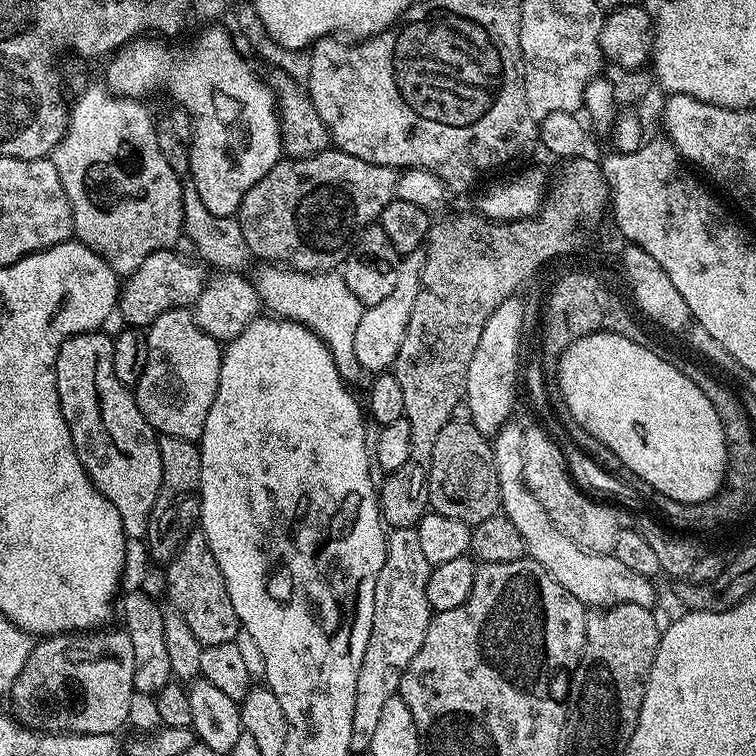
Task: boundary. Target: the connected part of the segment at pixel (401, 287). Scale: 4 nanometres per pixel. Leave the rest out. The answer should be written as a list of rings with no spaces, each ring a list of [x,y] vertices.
[[[412,252],[403,257],[394,290],[390,290],[390,295],[382,298],[382,302],[365,307],[362,322],[358,322],[358,331],[354,333],[354,354],[364,367],[365,373],[379,374],[395,365],[406,330],[413,323],[414,298],[418,298],[420,271],[423,265],[424,258],[420,252]]]

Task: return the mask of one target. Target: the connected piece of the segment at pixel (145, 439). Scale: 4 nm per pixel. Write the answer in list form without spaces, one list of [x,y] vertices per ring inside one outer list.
[[[104,330],[82,332],[62,342],[56,359],[56,389],[60,399],[60,409],[72,435],[72,445],[86,474],[94,482],[96,489],[118,512],[125,537],[144,538],[147,537],[150,514],[154,510],[154,502],[162,486],[160,441],[150,422],[146,422],[142,410],[138,410],[133,389],[118,382],[118,374],[114,374],[112,361],[113,337],[107,336],[106,333]]]

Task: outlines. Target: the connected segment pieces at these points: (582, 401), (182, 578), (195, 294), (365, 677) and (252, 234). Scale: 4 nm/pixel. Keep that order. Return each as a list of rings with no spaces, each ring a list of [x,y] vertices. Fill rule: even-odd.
[[[590,333],[579,337],[558,357],[555,380],[574,421],[608,446],[617,461],[644,479],[652,492],[669,496],[673,505],[706,503],[720,491],[727,474],[727,444],[722,422],[710,399],[683,373],[682,368],[663,360],[650,349],[648,344],[639,344],[622,334]]]
[[[203,534],[189,535],[175,556],[168,561],[166,571],[171,607],[182,614],[182,618],[186,618],[186,626],[190,626],[194,638],[198,638],[198,642],[203,645],[235,641],[238,621],[234,606],[230,606],[230,594],[226,594],[222,570],[218,570],[218,562],[214,562],[214,554],[210,554],[210,546]]]
[[[165,250],[150,254],[136,270],[121,283],[118,297],[118,313],[128,326],[147,326],[158,318],[158,314],[166,314],[166,310],[188,308],[195,305],[202,294],[206,283],[205,265],[200,262],[191,264],[183,260],[176,250]]]
[[[393,528],[384,541],[386,558],[382,570],[378,570],[378,582],[374,586],[374,618],[370,630],[370,642],[366,642],[366,654],[362,654],[362,666],[358,670],[358,682],[354,694],[354,724],[352,726],[352,747],[357,753],[367,753],[370,738],[387,699],[400,691],[400,680],[410,666],[414,654],[426,638],[428,623],[432,621],[433,610],[426,598],[426,582],[433,565],[426,562],[418,546],[415,528]]]
[[[332,146],[325,148],[323,152],[315,152],[312,156],[281,158],[261,180],[254,182],[254,186],[250,186],[250,190],[246,190],[246,198],[242,198],[238,219],[243,237],[246,238],[246,245],[249,247],[251,255],[260,262],[291,266],[300,272],[330,272],[339,269],[343,265],[344,259],[347,258],[348,251],[356,243],[356,237],[359,236],[360,231],[377,223],[384,207],[396,196],[397,179],[397,169],[387,168],[374,162],[366,162],[362,158],[354,158],[354,154],[346,154]]]

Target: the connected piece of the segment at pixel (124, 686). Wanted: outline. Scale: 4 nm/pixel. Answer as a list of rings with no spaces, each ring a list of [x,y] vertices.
[[[108,630],[65,631],[33,643],[30,658],[26,658],[26,666],[22,666],[22,674],[18,674],[10,693],[10,712],[16,723],[33,732],[69,736],[110,736],[119,733],[119,728],[128,724],[130,698],[134,691],[134,645],[123,630],[104,631]]]

